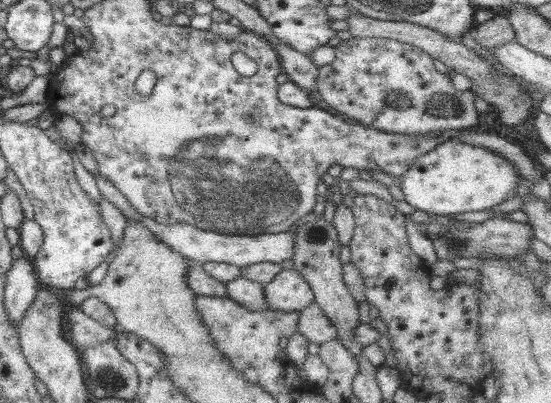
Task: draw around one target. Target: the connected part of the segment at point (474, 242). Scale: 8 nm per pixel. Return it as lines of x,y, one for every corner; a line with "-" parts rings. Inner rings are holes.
493,218
481,223
467,225
452,224
441,237
430,238
438,260
455,260
455,258
473,258
483,255
496,257
520,257
532,250
530,240
534,237
532,226
507,218

